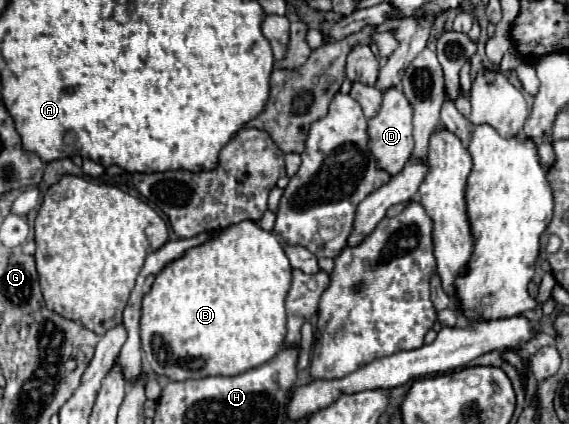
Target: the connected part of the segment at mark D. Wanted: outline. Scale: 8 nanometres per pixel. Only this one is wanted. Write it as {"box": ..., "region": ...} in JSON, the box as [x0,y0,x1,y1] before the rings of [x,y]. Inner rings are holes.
{"box":[368,87,414,175],"region":[[[390,87],[382,93],[382,107],[380,113],[368,121],[368,137],[370,137],[370,149],[378,161],[378,167],[388,171],[390,175],[396,175],[402,171],[404,163],[410,159],[414,149],[414,137],[412,137],[412,105],[408,103],[406,95],[398,87]]]}

